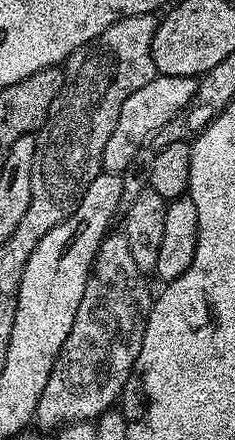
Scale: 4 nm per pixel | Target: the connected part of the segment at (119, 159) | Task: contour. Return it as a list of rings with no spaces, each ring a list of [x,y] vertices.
[[[155,75],[148,86],[140,86],[136,94],[128,94],[128,98],[124,98],[124,106],[120,106],[120,118],[116,118],[112,138],[108,138],[108,143],[104,146],[102,172],[125,173],[132,158],[136,158],[136,150],[149,145],[152,134],[156,134],[160,126],[168,126],[168,122],[183,115],[196,93],[198,80],[195,77]]]

